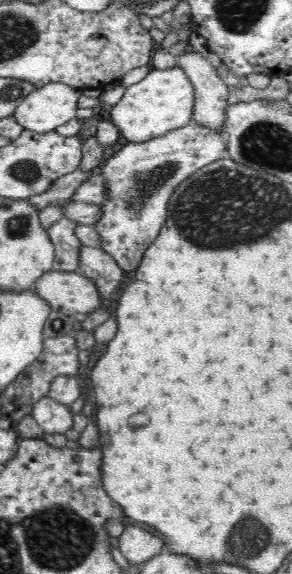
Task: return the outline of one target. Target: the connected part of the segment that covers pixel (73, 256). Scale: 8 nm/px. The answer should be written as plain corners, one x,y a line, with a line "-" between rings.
60,219
50,226
48,239
56,247
56,254
52,264
53,270
62,272
76,272
78,270
78,252
83,244
76,238
76,226
79,222
70,219

